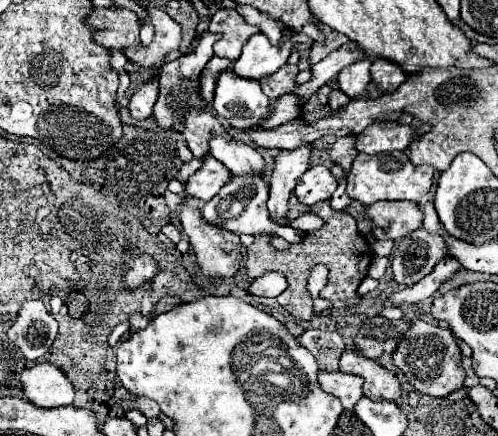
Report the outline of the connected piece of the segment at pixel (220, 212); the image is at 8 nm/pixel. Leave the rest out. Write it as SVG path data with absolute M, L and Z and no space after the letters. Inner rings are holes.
M253 173L247 177L235 177L231 175L231 181L223 185L219 195L215 195L211 201L207 201L201 209L201 215L211 225L219 225L223 229L229 229L237 235L257 235L257 233L271 233L284 238L286 241L298 243L303 238L303 232L290 225L275 225L267 215L267 197L269 197L269 181L265 173Z

